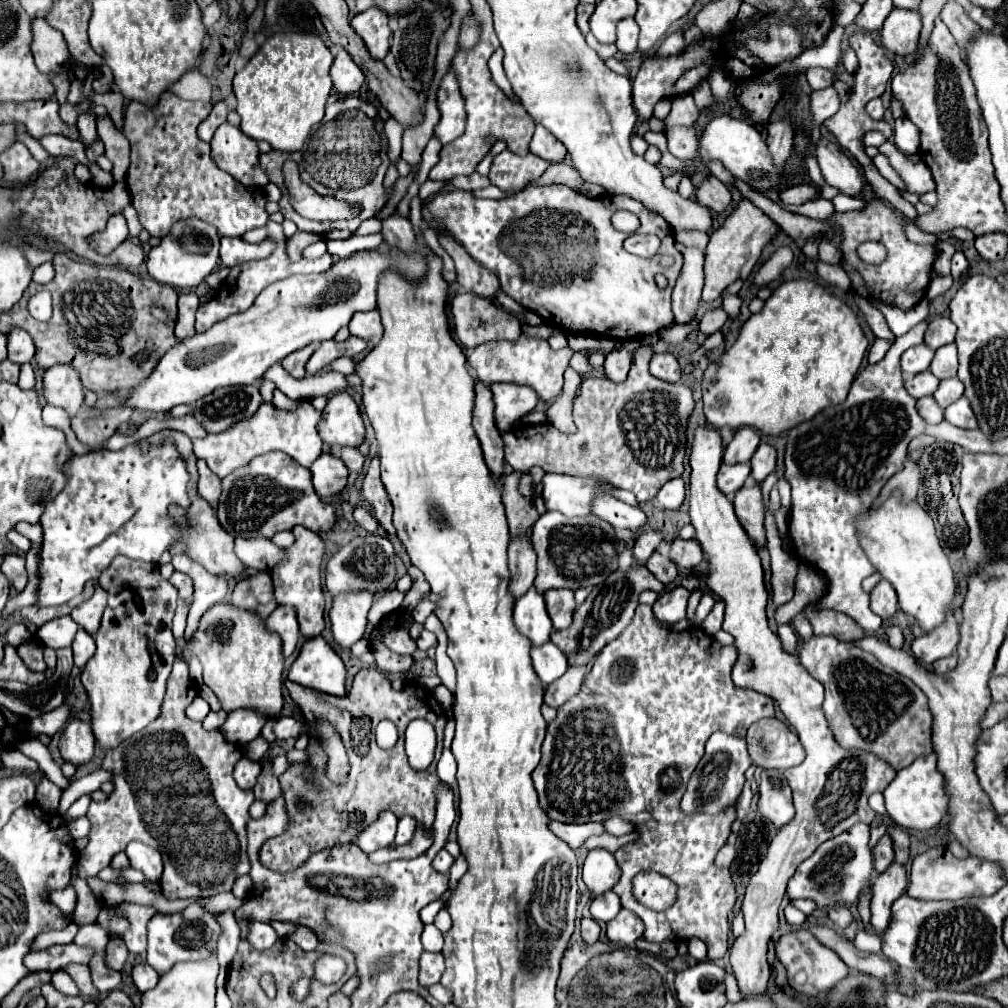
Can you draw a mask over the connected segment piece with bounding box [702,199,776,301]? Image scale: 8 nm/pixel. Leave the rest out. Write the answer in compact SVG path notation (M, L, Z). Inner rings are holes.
M742 199L736 211L710 235L710 243L706 247L706 281L702 291L702 301L714 301L722 295L722 291L738 279L748 279L754 263L760 259L764 245L776 233L776 225L748 199Z

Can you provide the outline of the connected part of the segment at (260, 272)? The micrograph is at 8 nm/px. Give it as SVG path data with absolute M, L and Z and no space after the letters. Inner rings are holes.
M268 221L264 227L252 229L252 231L248 231L248 233L242 235L242 239L248 241L248 243L258 243L258 241L262 241L262 239L266 239L266 237L272 237L272 239L278 243L278 247L274 249L274 253L272 253L268 259L260 259L260 261L252 261L252 263L242 263L242 265L238 267L238 275L236 275L236 279L234 279L234 289L232 289L232 281L230 281L230 279L232 279L232 271L230 271L230 277L228 277L226 283L216 291L216 295L212 297L212 301L202 303L202 305L198 307L198 311L196 311L196 331L198 331L198 333L206 331L210 325L226 319L226 317L232 315L232 313L242 313L242 311L246 311L246 309L254 303L254 299L260 295L260 291L264 291L264 289L266 289L268 285L272 285L274 281L286 279L286 277L290 277L290 275L294 275L294 273L322 273L322 271L326 271L326 269L332 265L332 257L330 257L328 253L322 255L322 257L318 257L318 259L304 259L304 257L302 257L300 261L292 263L290 257L288 257L288 253L286 253L286 235L284 235L284 231L282 231L282 225L278 225L278 223L274 223L274 221Z

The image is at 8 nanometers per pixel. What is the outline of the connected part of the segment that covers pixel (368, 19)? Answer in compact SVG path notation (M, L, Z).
M366 9L352 17L354 31L364 39L368 51L376 59L384 59L390 47L390 27L388 27L388 15L382 9Z

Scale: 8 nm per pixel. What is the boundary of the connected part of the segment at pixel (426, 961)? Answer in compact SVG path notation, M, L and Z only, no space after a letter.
M424 953L420 959L419 981L424 983L426 987L434 985L440 981L440 977L444 975L444 957L442 953Z

